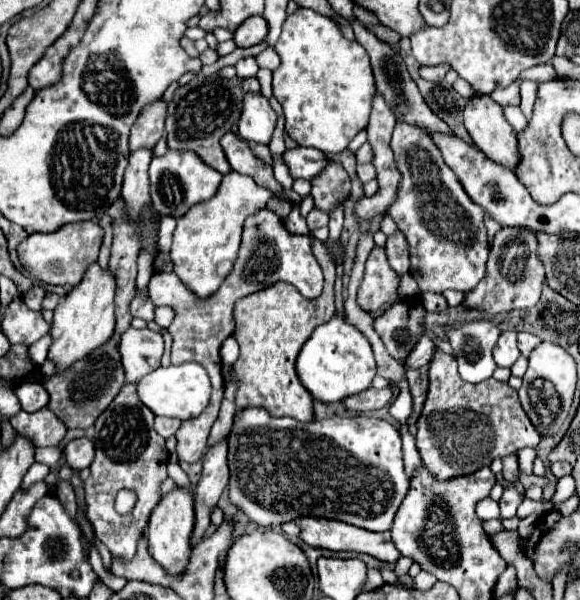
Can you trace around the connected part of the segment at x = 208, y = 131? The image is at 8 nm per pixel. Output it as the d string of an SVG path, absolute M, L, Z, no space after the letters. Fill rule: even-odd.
M210 75L210 77L196 77L190 83L178 87L172 101L168 103L168 115L166 115L168 147L176 151L194 151L212 169L228 173L230 165L220 147L220 137L228 133L230 127L240 119L242 97L248 91L260 91L260 83L256 77L222 79L218 75Z

